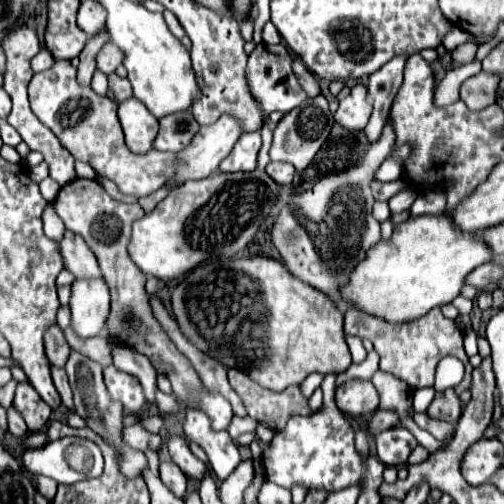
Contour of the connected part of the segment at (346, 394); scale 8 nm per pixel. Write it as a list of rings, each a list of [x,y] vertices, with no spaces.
[[[357,379],[357,381],[349,381],[349,383],[343,383],[337,387],[335,403],[337,403],[339,411],[353,415],[353,417],[363,417],[377,409],[379,395],[371,381]]]

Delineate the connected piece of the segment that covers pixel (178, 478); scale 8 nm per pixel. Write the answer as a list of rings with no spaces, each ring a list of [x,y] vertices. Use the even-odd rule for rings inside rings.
[[[161,463],[159,475],[161,475],[163,485],[167,485],[167,489],[171,489],[171,493],[175,493],[175,497],[185,499],[185,495],[187,495],[187,477],[175,463]]]

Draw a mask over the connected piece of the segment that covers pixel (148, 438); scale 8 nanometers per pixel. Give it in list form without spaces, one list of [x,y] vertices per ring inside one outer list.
[[[137,423],[137,425],[133,425],[133,427],[125,427],[123,439],[125,439],[131,447],[141,449],[141,451],[145,451],[145,449],[155,449],[155,451],[159,451],[159,447],[163,445],[163,437],[161,437],[159,433],[147,431],[141,423]]]

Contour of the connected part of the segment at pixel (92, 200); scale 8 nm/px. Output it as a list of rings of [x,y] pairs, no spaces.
[[[85,179],[85,189],[71,189],[71,185],[67,189],[61,189],[51,205],[57,211],[57,215],[63,219],[65,227],[87,241],[89,249],[93,249],[99,261],[103,279],[107,281],[111,291],[111,311],[107,319],[109,337],[121,343],[129,343],[139,353],[147,355],[155,369],[165,371],[171,381],[181,381],[181,389],[173,389],[173,393],[183,407],[195,409],[195,399],[191,397],[191,393],[193,391],[199,393],[199,389],[205,387],[199,375],[195,373],[195,369],[191,367],[189,359],[175,347],[175,343],[167,337],[159,321],[153,317],[145,293],[147,275],[141,273],[141,269],[131,261],[127,253],[127,245],[131,239],[131,225],[133,221],[141,219],[145,211],[137,203],[125,205],[121,201],[115,201],[111,195],[107,195],[107,191],[97,181],[89,181],[89,179]]]

